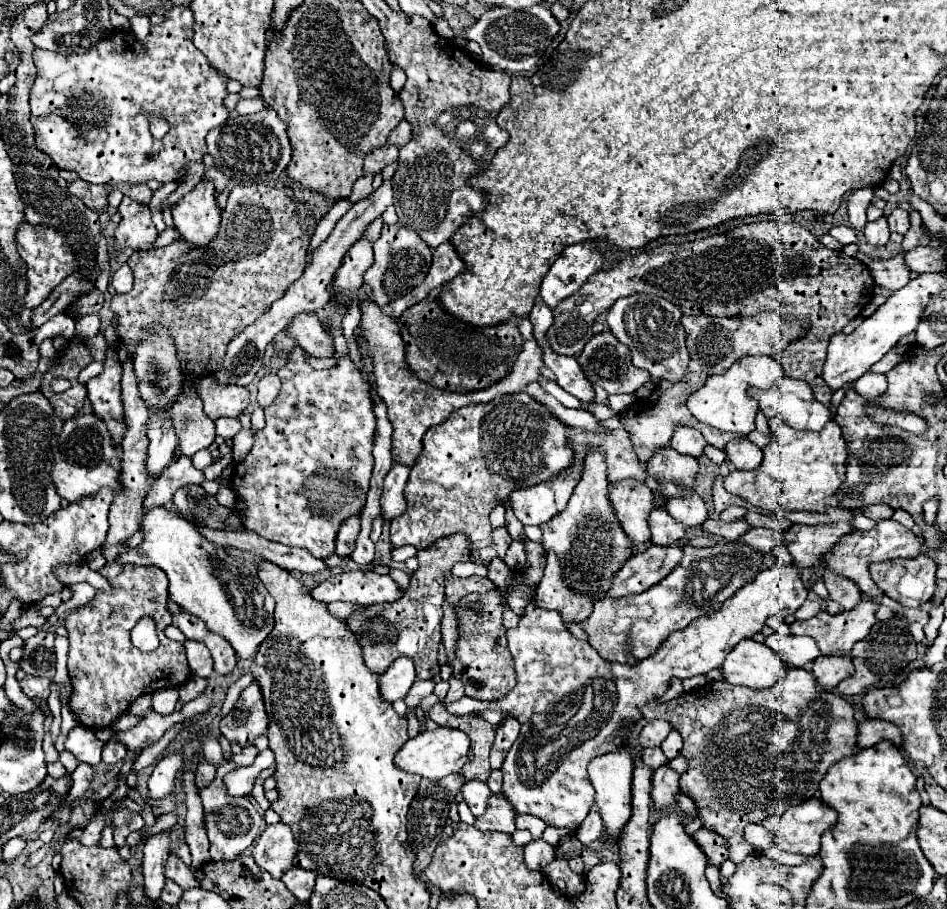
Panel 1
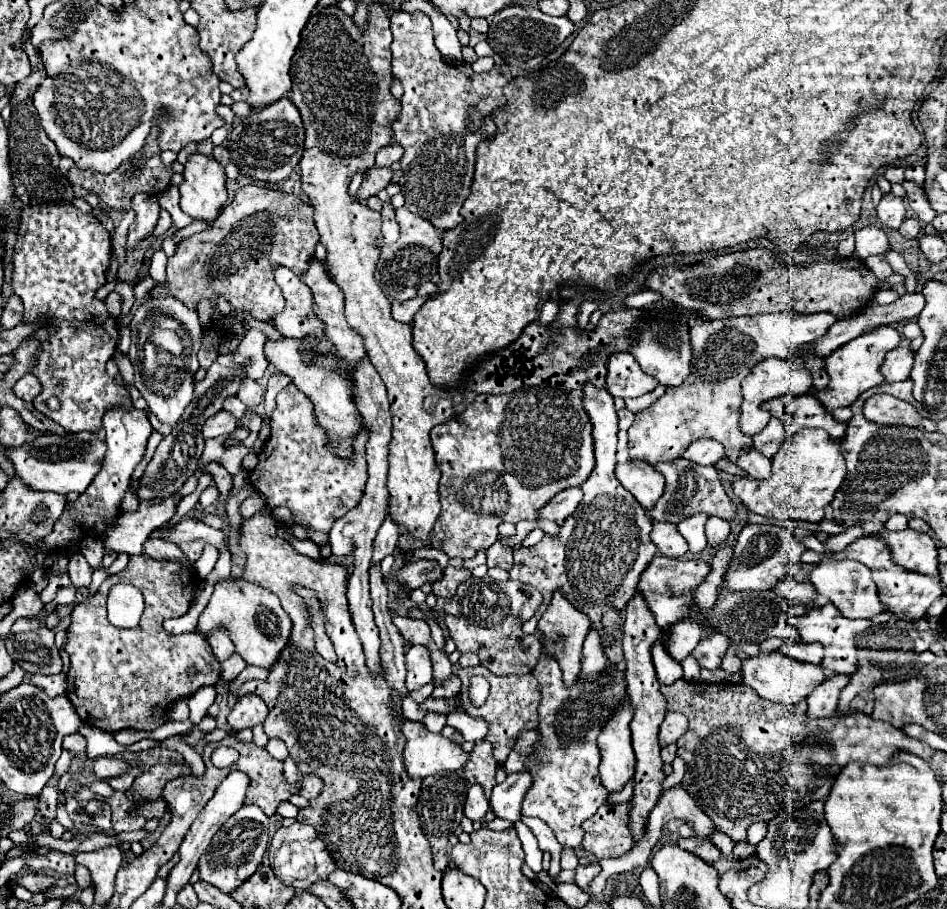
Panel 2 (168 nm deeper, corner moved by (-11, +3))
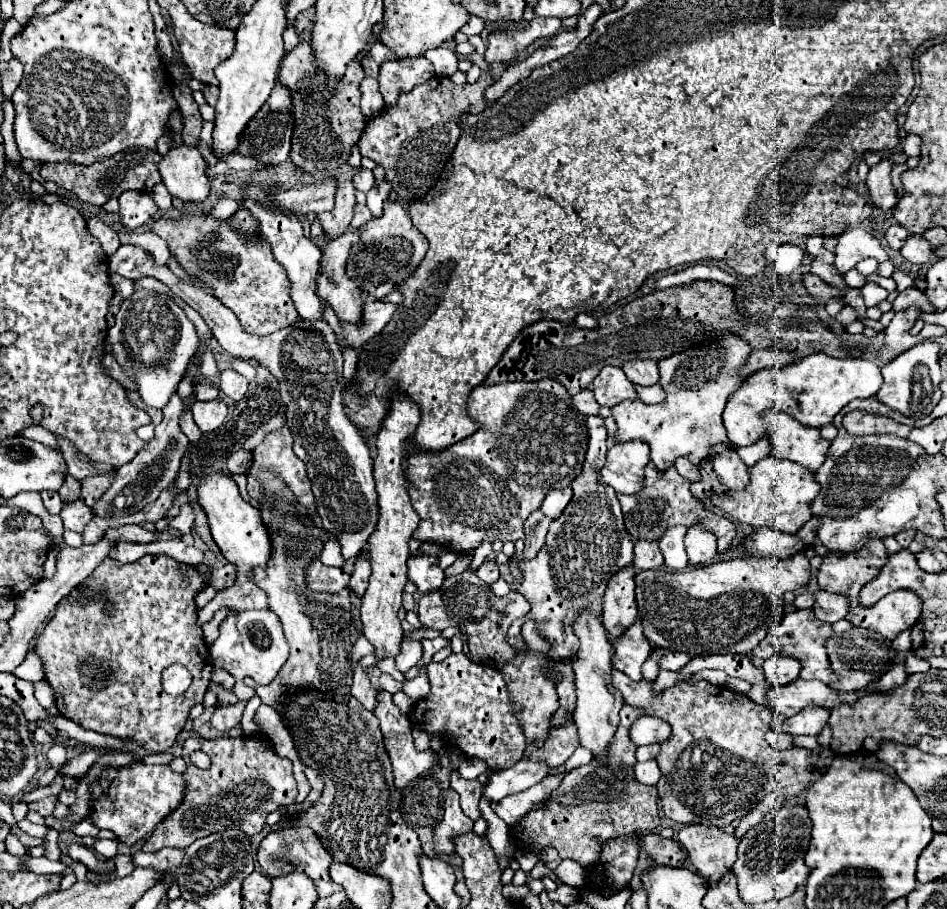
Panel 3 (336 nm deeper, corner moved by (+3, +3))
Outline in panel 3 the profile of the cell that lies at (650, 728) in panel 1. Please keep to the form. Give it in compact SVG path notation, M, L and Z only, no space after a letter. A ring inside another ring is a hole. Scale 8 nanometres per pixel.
M643 715L639 717L631 729L631 741L635 745L651 745L651 743L663 743L671 735L671 725L659 717Z

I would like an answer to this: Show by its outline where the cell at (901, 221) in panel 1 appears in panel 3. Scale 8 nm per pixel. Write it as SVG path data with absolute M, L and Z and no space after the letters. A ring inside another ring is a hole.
M893 225L893 227L889 227L887 229L887 233L885 233L885 239L887 239L887 245L891 247L891 249L895 249L895 251L899 251L901 249L901 245L905 243L905 239L909 237L909 233L907 233L907 229L905 227L901 227L901 225Z

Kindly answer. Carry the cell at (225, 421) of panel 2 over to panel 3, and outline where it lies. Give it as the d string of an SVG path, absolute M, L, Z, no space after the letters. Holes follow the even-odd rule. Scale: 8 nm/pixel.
M221 397L207 401L207 403L195 401L195 405L193 405L193 419L203 433L209 433L209 431L221 427L225 417L227 417L227 405Z

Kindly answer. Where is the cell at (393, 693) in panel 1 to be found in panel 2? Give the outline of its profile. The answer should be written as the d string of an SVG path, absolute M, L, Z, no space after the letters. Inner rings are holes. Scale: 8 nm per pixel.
M411 645L407 655L405 655L405 665L407 665L407 689L417 691L423 685L431 681L431 659L429 651L423 645Z

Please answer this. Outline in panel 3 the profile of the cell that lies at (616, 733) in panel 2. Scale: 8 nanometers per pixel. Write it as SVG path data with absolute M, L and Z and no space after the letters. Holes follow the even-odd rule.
M583 609L573 623L573 633L579 637L579 651L573 659L575 671L575 687L577 687L577 707L573 713L573 721L579 727L581 745L591 749L593 755L603 757L605 749L609 747L617 727L619 727L619 711L623 707L623 697L611 685L611 655L613 647L607 637L607 631L597 613Z

